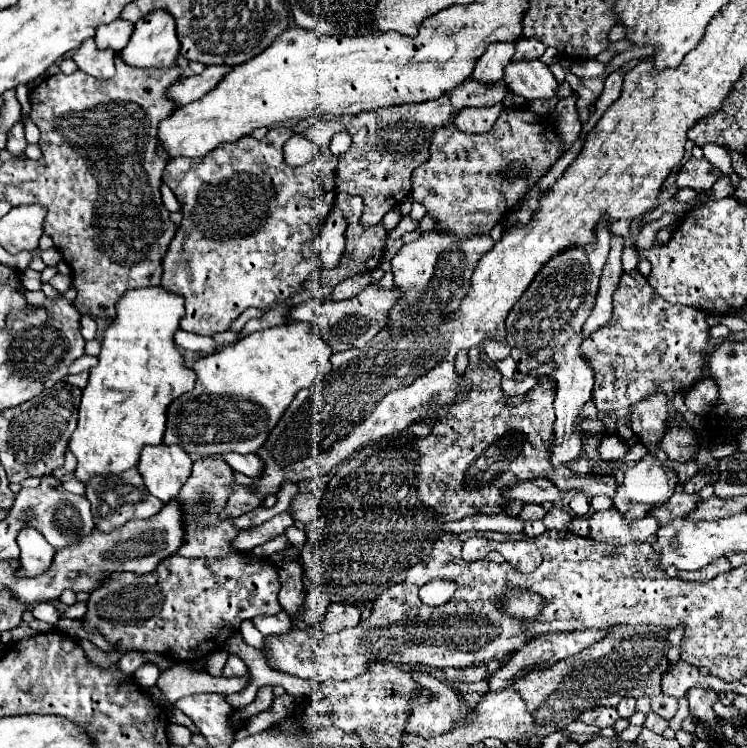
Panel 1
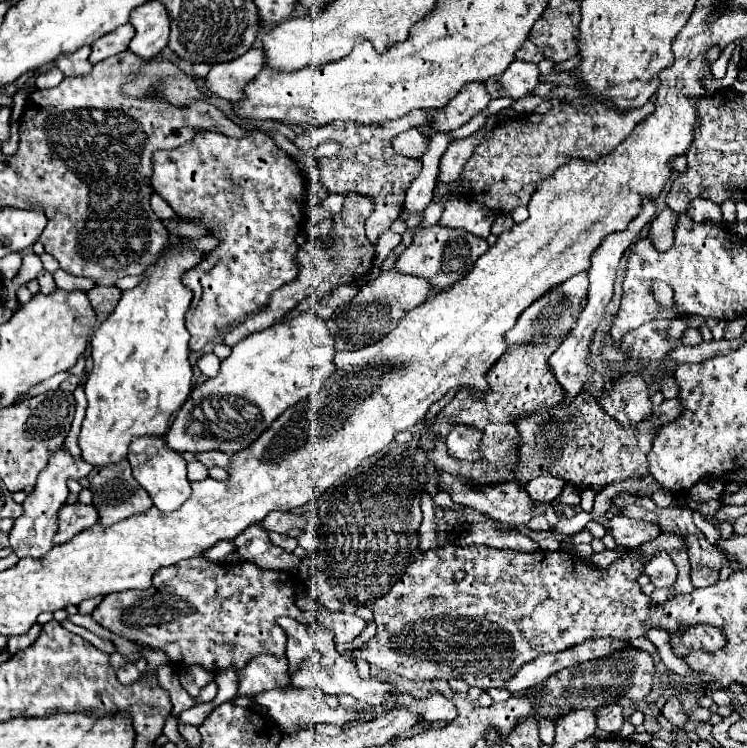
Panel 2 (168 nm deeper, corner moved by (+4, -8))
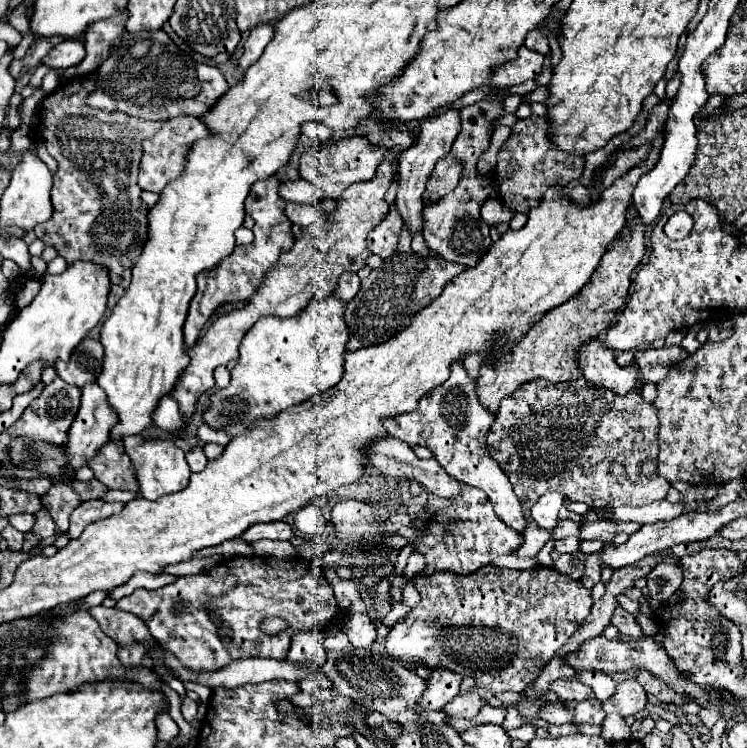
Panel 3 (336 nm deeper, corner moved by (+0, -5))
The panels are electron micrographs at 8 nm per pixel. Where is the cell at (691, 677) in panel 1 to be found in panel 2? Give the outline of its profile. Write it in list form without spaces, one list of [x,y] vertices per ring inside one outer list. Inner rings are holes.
[[[670,697],[670,699],[666,701],[664,709],[662,709],[662,715],[664,715],[678,731],[684,731],[684,727],[682,727],[682,713],[684,713],[684,709],[682,709],[682,703],[678,701],[678,697]]]

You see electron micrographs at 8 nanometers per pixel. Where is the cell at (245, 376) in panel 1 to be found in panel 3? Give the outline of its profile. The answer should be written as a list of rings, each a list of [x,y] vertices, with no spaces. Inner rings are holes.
[[[328,296],[324,300],[310,300],[310,304],[294,318],[260,318],[242,340],[238,364],[230,372],[230,384],[226,388],[216,390],[208,398],[208,408],[202,412],[204,424],[214,430],[224,430],[228,436],[234,438],[238,434],[244,434],[244,430],[250,430],[254,422],[262,418],[274,418],[288,406],[300,404],[308,398],[314,398],[316,394],[326,392],[342,378],[348,338],[350,336],[344,322],[344,304],[336,296]]]

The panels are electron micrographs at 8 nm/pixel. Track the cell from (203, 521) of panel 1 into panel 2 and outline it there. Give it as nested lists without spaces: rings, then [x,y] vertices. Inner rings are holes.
[[[190,461],[188,463],[188,479],[190,481],[200,481],[200,479],[206,479],[208,477],[208,469],[200,463],[200,461]]]

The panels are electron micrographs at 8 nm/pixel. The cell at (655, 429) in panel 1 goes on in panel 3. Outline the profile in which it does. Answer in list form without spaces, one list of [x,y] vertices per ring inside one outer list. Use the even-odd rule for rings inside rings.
[[[598,340],[588,342],[580,356],[578,364],[582,366],[582,374],[594,386],[608,388],[620,396],[638,390],[638,370],[634,366],[618,366],[612,350]]]

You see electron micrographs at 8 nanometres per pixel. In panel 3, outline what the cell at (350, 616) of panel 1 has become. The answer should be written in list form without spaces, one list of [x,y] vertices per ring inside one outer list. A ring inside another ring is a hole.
[[[350,614],[342,630],[356,648],[368,648],[376,638],[374,620],[368,614]]]

